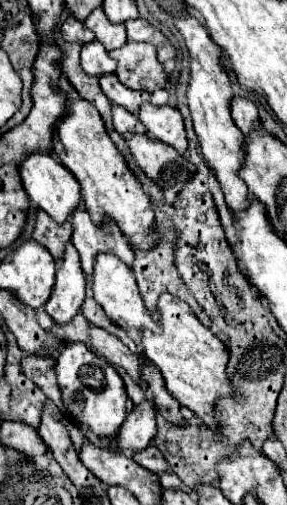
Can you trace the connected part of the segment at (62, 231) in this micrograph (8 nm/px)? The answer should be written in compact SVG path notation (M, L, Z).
M36 210L36 224L32 238L40 242L44 248L48 248L56 260L60 260L64 252L64 244L70 240L70 236L72 236L70 222L58 224L44 210Z

